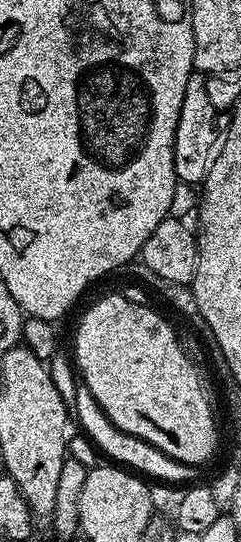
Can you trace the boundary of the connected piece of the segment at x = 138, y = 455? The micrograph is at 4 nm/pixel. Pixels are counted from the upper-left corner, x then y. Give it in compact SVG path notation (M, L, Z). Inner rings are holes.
M77 383L77 388L74 392L74 402L72 398L72 410L76 412L76 416L82 426L81 431L85 436L93 442L96 448L113 463L120 463L123 467L134 471L135 473L152 477L164 482L182 482L188 484L195 481L199 467L185 465L176 460L174 457L168 456L164 452L160 452L154 445L148 444L147 441L142 441L138 437L133 437L128 433L116 428L110 420L108 420L103 409L100 408L99 402L85 383Z

